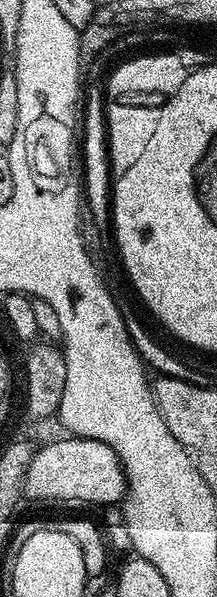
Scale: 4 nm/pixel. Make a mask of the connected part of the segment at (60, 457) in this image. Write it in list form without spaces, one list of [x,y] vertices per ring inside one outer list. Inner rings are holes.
[[[64,438],[56,440],[45,448],[37,447],[32,454],[26,477],[26,492],[36,500],[81,500],[84,504],[116,504],[119,505],[126,495],[124,467],[116,456],[115,450],[97,440],[81,440]]]

